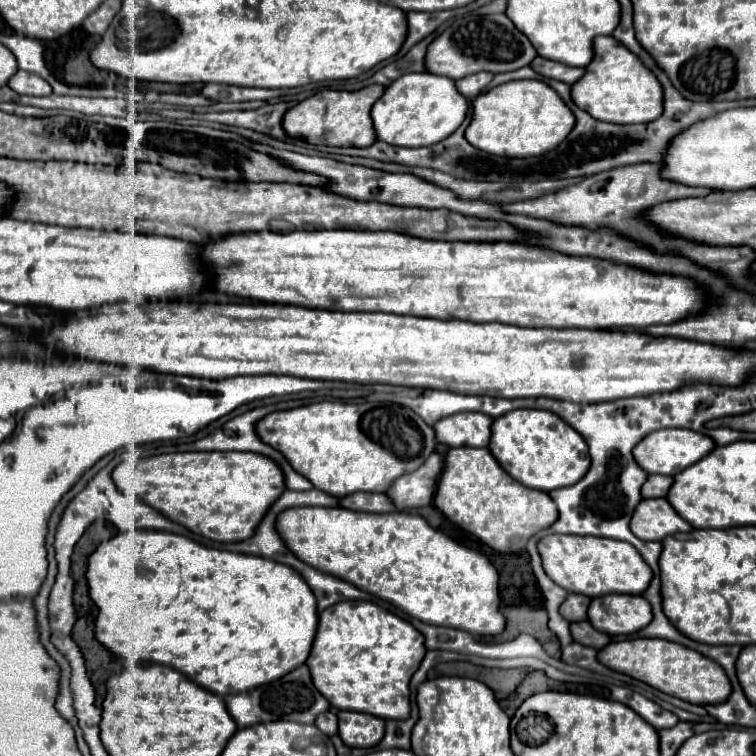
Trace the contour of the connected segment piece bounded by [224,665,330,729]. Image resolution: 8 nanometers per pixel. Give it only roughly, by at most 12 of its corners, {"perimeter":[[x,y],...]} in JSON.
{"perimeter":[[306,665],[226,695],[238,729],[262,721],[314,723],[330,703]]}

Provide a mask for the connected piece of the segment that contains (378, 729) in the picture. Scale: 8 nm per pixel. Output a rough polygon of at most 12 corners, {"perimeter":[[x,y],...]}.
{"perimeter":[[340,711],[338,733],[348,747],[374,747],[384,719]]}

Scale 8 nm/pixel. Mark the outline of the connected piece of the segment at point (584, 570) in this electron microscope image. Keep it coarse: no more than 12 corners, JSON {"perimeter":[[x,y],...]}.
{"perimeter":[[546,535],[548,577],[592,599],[644,593],[642,555],[624,541]]}

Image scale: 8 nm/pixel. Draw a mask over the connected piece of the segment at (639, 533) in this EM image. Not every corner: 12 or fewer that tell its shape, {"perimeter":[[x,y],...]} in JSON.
{"perimeter":[[642,499],[630,529],[642,541],[692,531],[666,499]]}

